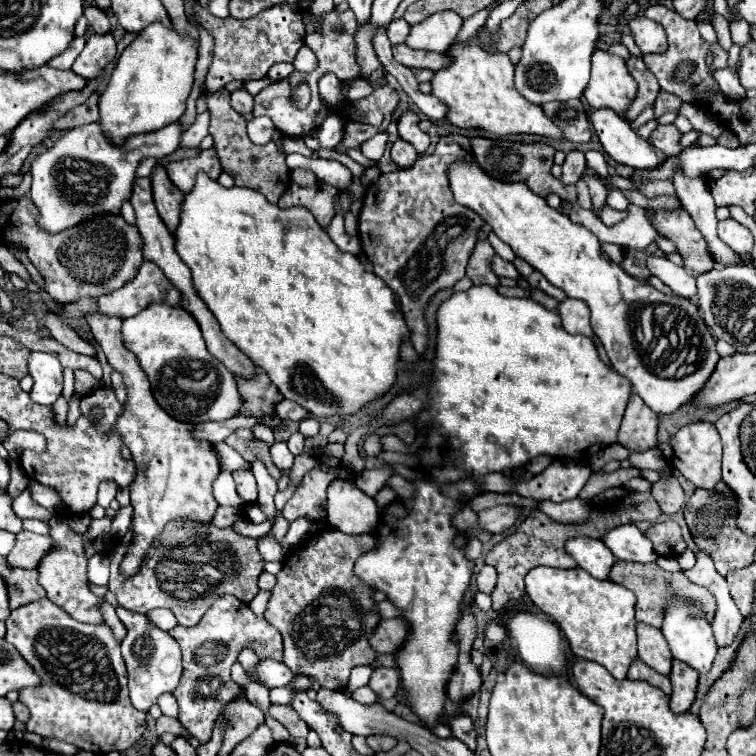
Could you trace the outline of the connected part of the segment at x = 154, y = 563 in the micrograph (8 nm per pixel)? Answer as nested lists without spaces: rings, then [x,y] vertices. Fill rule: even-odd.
[[[184,521],[168,523],[166,531],[162,533],[162,545],[148,553],[140,571],[132,579],[119,572],[126,549],[118,545],[117,540],[112,540],[112,545],[108,546],[108,554],[111,556],[108,587],[116,595],[118,603],[134,613],[148,613],[150,609],[164,607],[176,615],[180,625],[192,627],[202,619],[202,615],[218,597],[230,593],[240,601],[250,603],[260,591],[258,577],[264,571],[264,559],[258,553],[258,541],[236,533],[232,527],[218,529],[212,523],[202,525]],[[168,559],[188,565],[180,565],[178,571],[176,565],[168,565]]]

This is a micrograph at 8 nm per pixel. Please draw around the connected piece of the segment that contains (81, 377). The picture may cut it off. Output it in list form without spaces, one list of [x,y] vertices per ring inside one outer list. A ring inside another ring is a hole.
[[[74,371],[76,373],[76,393],[92,393],[96,387],[100,387],[100,381],[94,375],[88,375],[88,371]]]

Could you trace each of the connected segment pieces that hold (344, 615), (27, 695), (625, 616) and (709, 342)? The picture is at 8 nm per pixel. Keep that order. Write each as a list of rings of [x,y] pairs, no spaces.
[[[324,529],[312,533],[308,541],[300,543],[294,551],[290,551],[284,559],[284,567],[278,573],[278,585],[274,587],[274,595],[268,601],[268,613],[264,613],[266,621],[274,625],[284,637],[284,663],[296,675],[310,677],[318,681],[324,689],[344,691],[348,685],[348,677],[352,667],[370,665],[376,661],[378,653],[372,651],[368,643],[368,635],[380,623],[378,605],[372,599],[374,587],[368,587],[362,579],[356,579],[354,563],[364,553],[376,545],[376,537],[366,535],[344,535],[334,529]]]
[[[42,599],[14,609],[6,619],[6,627],[6,641],[20,651],[20,655],[32,665],[32,669],[42,679],[42,685],[26,687],[20,691],[20,701],[30,709],[30,719],[26,723],[26,729],[30,733],[36,733],[40,737],[62,739],[82,751],[92,751],[100,755],[106,755],[110,751],[122,753],[142,737],[146,729],[146,713],[140,713],[130,703],[126,665],[120,655],[120,643],[114,639],[112,629],[106,623],[78,623],[52,601]]]
[[[536,567],[526,575],[526,593],[530,601],[564,631],[576,657],[596,661],[616,679],[626,679],[632,659],[638,659],[634,619],[636,597],[632,591],[612,581],[594,579],[580,567]]]
[[[454,163],[448,173],[450,187],[454,199],[460,205],[476,211],[488,225],[492,225],[494,233],[512,247],[516,257],[528,261],[536,271],[540,271],[554,287],[562,289],[568,297],[582,299],[592,311],[592,329],[600,337],[612,367],[632,381],[634,393],[642,397],[642,401],[656,413],[674,413],[682,405],[688,405],[696,391],[702,391],[704,383],[710,379],[712,369],[720,359],[716,351],[716,339],[712,331],[704,323],[698,303],[694,299],[670,297],[646,281],[638,281],[630,277],[618,263],[614,263],[600,247],[596,235],[578,223],[572,223],[564,213],[546,205],[542,197],[532,193],[524,183],[498,183],[490,175],[486,175],[478,165]]]

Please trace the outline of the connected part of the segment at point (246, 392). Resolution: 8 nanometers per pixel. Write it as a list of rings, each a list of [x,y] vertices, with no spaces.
[[[260,367],[256,369],[256,379],[240,379],[240,375],[234,375],[234,379],[244,403],[238,411],[242,415],[256,415],[256,419],[260,415],[274,415],[276,405],[284,399]]]

